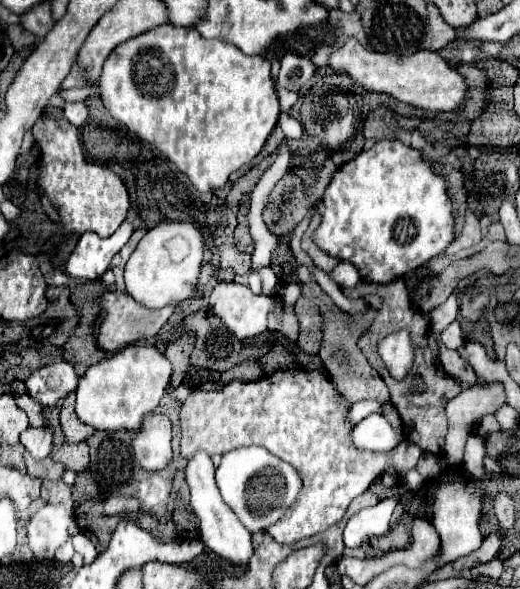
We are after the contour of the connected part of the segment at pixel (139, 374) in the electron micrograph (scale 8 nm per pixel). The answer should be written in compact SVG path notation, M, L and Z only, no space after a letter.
M130 345L120 353L92 365L76 389L76 415L96 431L138 431L148 413L154 413L168 389L170 361L150 345Z

